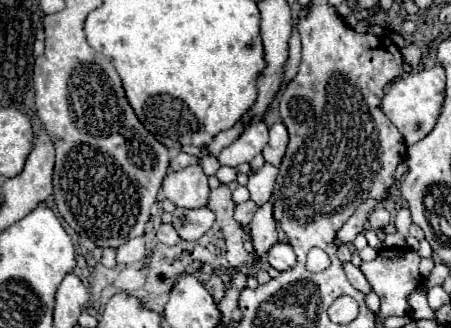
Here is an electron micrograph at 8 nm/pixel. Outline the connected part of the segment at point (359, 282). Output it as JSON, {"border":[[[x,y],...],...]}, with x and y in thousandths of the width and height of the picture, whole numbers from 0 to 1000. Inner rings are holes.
{"border":[[[767,799],[763,805],[763,817],[767,817],[767,841],[772,841],[772,854],[776,854],[776,866],[789,878],[789,884],[798,884],[803,896],[816,896],[825,878],[820,878],[820,866],[812,860],[812,848],[803,841],[803,829],[789,817],[789,811],[780,811],[776,799]]]}

